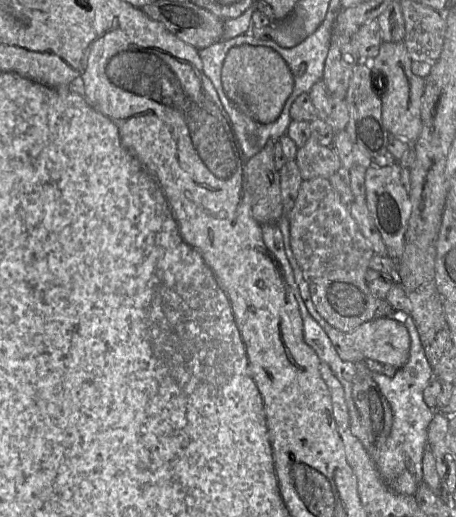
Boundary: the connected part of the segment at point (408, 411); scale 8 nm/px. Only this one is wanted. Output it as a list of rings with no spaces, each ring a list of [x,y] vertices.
[[[394,312],[391,316],[386,317],[395,318],[403,323],[408,329],[411,339],[410,355],[407,363],[399,368],[396,374],[392,377],[389,377],[384,373],[372,373],[374,381],[378,384],[381,392],[391,406],[393,412],[393,424],[390,435],[383,446],[367,448],[367,452],[374,461],[383,482],[391,491],[404,495],[414,495],[418,485],[423,482],[422,462],[425,450],[428,448],[428,427],[435,415],[435,410],[426,404],[423,397],[424,389],[434,373],[425,355],[424,347],[420,341],[417,328],[410,314],[405,312]]]

